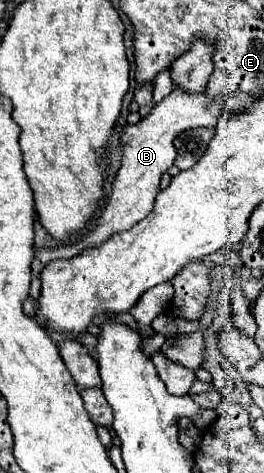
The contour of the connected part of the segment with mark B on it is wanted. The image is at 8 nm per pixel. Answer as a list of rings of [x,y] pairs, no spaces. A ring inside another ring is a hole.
[[[173,86],[171,94],[167,94],[161,102],[157,102],[145,118],[141,118],[133,126],[125,126],[125,134],[121,138],[121,142],[123,142],[121,168],[119,168],[119,172],[113,180],[111,198],[107,202],[107,208],[103,210],[101,218],[97,220],[97,226],[71,246],[63,246],[63,248],[57,248],[57,250],[35,252],[33,274],[39,276],[49,260],[77,256],[83,250],[83,244],[85,244],[85,248],[97,246],[97,242],[105,242],[109,236],[113,236],[117,232],[123,232],[123,230],[129,230],[133,224],[143,220],[153,210],[155,196],[159,194],[161,174],[167,172],[177,158],[177,150],[173,146],[173,140],[181,132],[187,132],[187,130],[193,130],[193,128],[215,128],[217,118],[221,114],[225,114],[227,104],[229,104],[227,96],[211,100],[205,90],[203,92],[185,92],[181,86]]]

